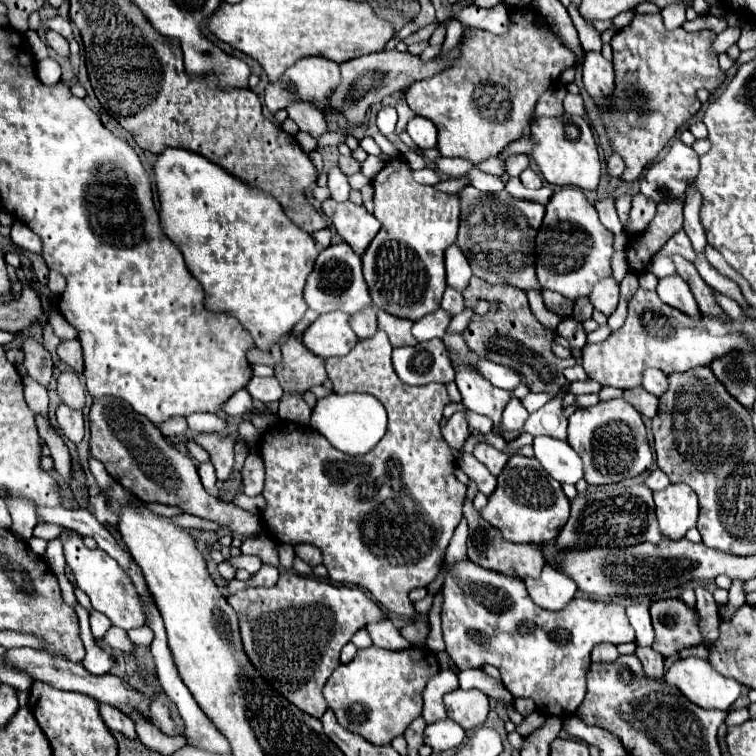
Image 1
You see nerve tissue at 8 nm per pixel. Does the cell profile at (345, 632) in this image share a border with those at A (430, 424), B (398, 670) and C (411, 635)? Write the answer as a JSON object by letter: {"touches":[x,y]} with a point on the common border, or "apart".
{"A":{"touches":[355,586]},"B":{"touches":[325,685]},"C":"apart"}

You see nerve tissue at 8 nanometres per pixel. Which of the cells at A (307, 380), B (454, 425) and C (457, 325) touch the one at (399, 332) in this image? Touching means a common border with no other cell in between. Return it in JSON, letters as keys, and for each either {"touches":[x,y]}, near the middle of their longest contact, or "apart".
{"A":"apart","B":"apart","C":"apart"}

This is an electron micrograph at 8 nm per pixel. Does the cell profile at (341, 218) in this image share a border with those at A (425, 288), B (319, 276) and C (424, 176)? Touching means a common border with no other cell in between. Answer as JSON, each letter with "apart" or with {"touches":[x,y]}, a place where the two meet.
{"A":{"touches":[376,234]},"B":{"touches":[351,248]},"C":"apart"}

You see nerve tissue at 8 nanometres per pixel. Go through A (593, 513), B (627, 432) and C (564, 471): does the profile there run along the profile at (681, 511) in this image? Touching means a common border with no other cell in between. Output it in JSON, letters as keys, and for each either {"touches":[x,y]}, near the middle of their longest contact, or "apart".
{"A":{"touches":[656,517]},"B":"apart","C":"apart"}

